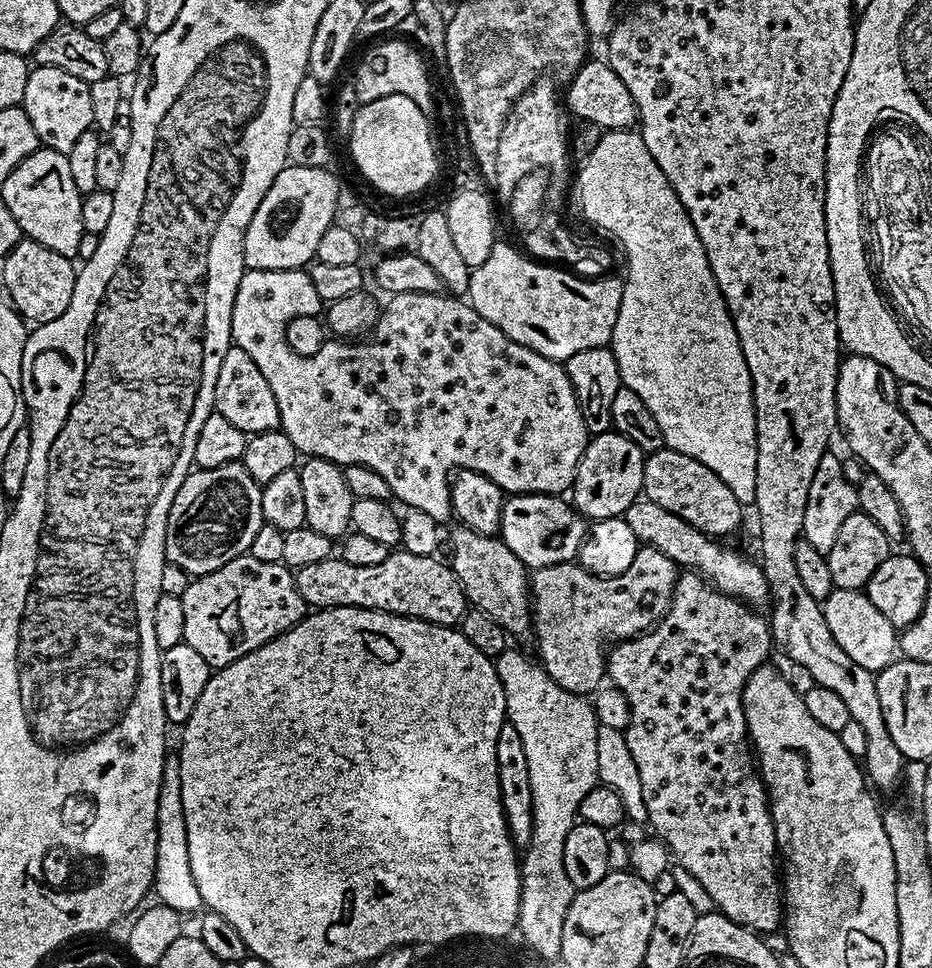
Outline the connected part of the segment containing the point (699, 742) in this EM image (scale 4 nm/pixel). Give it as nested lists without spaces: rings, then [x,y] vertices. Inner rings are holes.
[[[685,571],[676,577],[676,589],[668,612],[658,623],[647,632],[633,636],[630,640],[622,640],[611,645],[606,656],[606,676],[618,691],[624,695],[628,703],[628,728],[623,729],[626,746],[630,746],[630,754],[634,757],[634,766],[638,766],[638,778],[642,778],[642,802],[646,802],[647,823],[665,848],[674,857],[675,863],[690,870],[698,882],[714,898],[716,907],[721,916],[730,918],[744,928],[750,928],[757,934],[768,934],[782,924],[782,880],[778,875],[778,849],[776,846],[776,831],[772,821],[772,806],[768,798],[768,790],[764,781],[760,779],[757,761],[754,759],[753,749],[750,747],[748,723],[744,717],[744,687],[754,674],[754,670],[765,667],[767,658],[774,652],[772,630],[767,619],[759,616],[755,607],[749,606],[745,601],[737,600],[734,596],[727,596],[720,592],[698,572]]]

